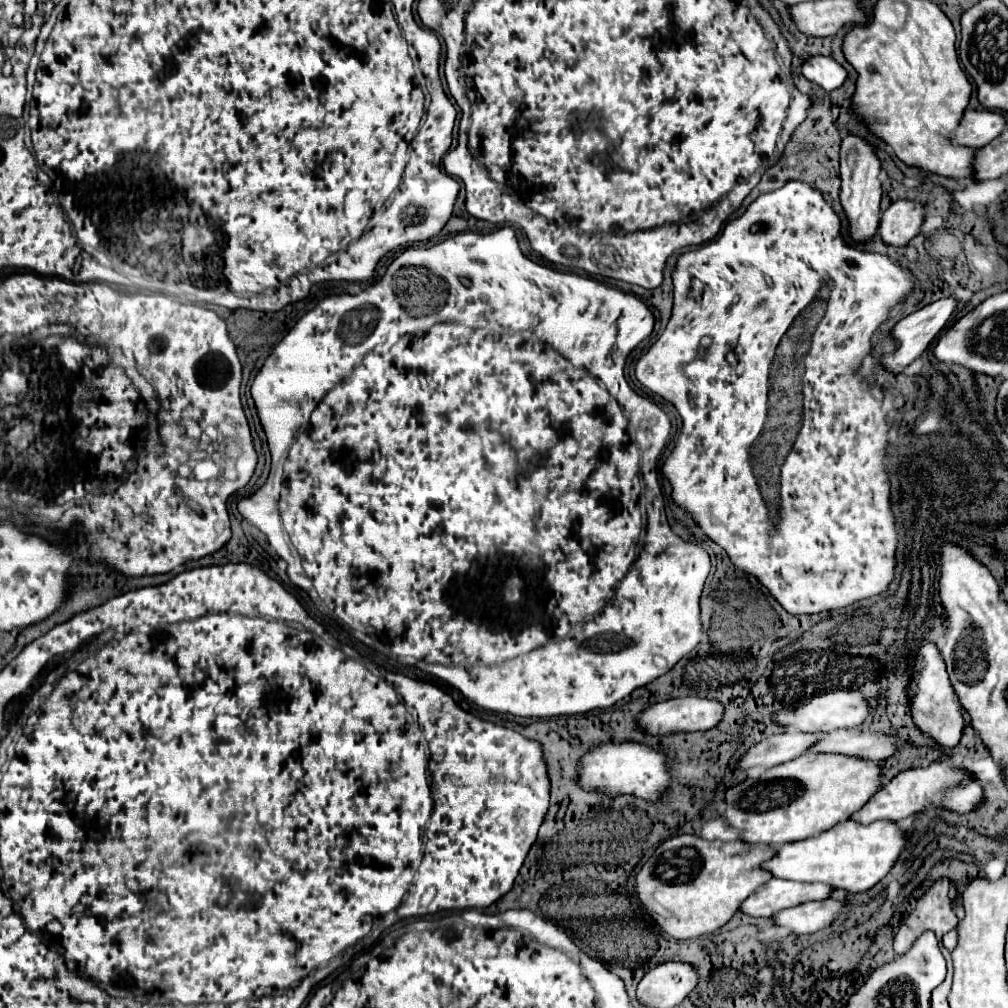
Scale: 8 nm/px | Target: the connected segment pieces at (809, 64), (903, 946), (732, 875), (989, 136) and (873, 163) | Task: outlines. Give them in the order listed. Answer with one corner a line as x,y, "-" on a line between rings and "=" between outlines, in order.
811,56
809,60
803,62
801,74
803,74
809,82
821,86
821,88
827,90
827,92
839,88
839,86
845,82
845,78
847,78
845,68
843,68
841,64
837,64
837,62
835,62
833,58
829,58
829,56
=
939,878
917,900
915,908
903,920
903,924
899,926
899,930
893,938
895,954
907,952
909,944
913,944
913,940
925,930
933,930
935,936
941,941
943,934
947,934
949,930
953,930
957,926
959,920
957,920
951,904
949,904
947,888
949,888
949,880
=
691,834
665,838
635,876
635,892
647,916
671,938
687,940
711,934
725,926
737,912
741,900
753,894
771,876
761,870
761,862
773,856
773,848
745,842
701,840
=
967,110
955,128
951,140
957,146
981,148
1005,130
1005,118
989,110
=
847,136
841,144
841,192
839,202
849,220
849,236
855,244
865,244
877,234
879,228
879,200
881,200
881,182
879,172
881,164
873,148
859,136

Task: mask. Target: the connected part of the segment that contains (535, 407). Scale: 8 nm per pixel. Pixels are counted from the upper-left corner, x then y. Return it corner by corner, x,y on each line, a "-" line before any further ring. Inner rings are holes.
509,226
487,234
461,232
461,234
449,238
437,246
431,246
431,248
407,248
403,254
397,256
397,262
393,262
387,268
385,276
377,284
369,286
367,290
363,290
355,296
341,294
341,296
329,296
329,298
321,300
319,306
315,306
311,312
307,312
287,332
287,336
273,348
269,360
265,360
265,366
261,368
261,372
253,380
251,396
255,400
263,430
267,434
267,442
269,442
269,450
271,450
271,474
267,478
267,484
261,486
253,496
249,496
249,500
241,500
237,508
245,520
255,524
269,538
269,544
275,548
275,552
289,564
287,574
289,574
293,584
307,590
307,588
311,588
311,582
313,582
313,588
317,590
318,594
316,606
320,612
331,617
341,627
347,629
356,640
373,648
373,650
377,650
389,658
401,658
401,664
416,666
426,674
449,682
467,700
481,706
483,710
509,712
515,716
543,719
561,715
577,715
581,712
595,710
595,708
609,708
615,702
619,702
621,698
629,696
635,688
641,688
641,686
657,680
665,672
669,672
687,652
691,652
699,644
699,640
701,640
699,596
701,596
705,578
707,578
709,568
711,568
709,554
705,552
705,548
699,544
693,544
689,540
683,540
679,534
675,534
671,530
667,514
665,514
665,502
663,502
661,486
657,480
657,460
671,439
671,421
665,411
651,397
637,394
623,378
623,366
625,366
629,352
653,332
653,322
655,320
653,320
651,310
635,294
609,288
605,284
595,282
595,280
581,276
581,274
551,270
547,266
541,266
541,264
529,260
527,256
521,254
515,232
-
641,478
643,478
643,486
645,486
643,492
645,492
645,500
647,500
647,528
645,528
645,538
639,544
639,534
641,534
641,524
643,524
641,522
641,508
639,508
-
291,546
301,556
299,560
291,558

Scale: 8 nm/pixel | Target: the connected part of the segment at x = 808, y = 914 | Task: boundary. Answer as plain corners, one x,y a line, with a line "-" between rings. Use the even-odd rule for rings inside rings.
819,900
819,902
805,902
793,908
783,908
771,916
775,926
787,928
791,934
811,934
831,924
837,916
841,902
837,900

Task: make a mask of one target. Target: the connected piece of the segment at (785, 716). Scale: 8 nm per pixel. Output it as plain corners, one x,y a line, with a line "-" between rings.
837,690
837,692
827,692
821,696
815,696
807,704
795,708
795,710
779,710
773,712
773,720
781,728
795,728
801,732
813,732
813,734
827,734
839,728
855,728
867,718
867,702
859,692
847,692
847,690

